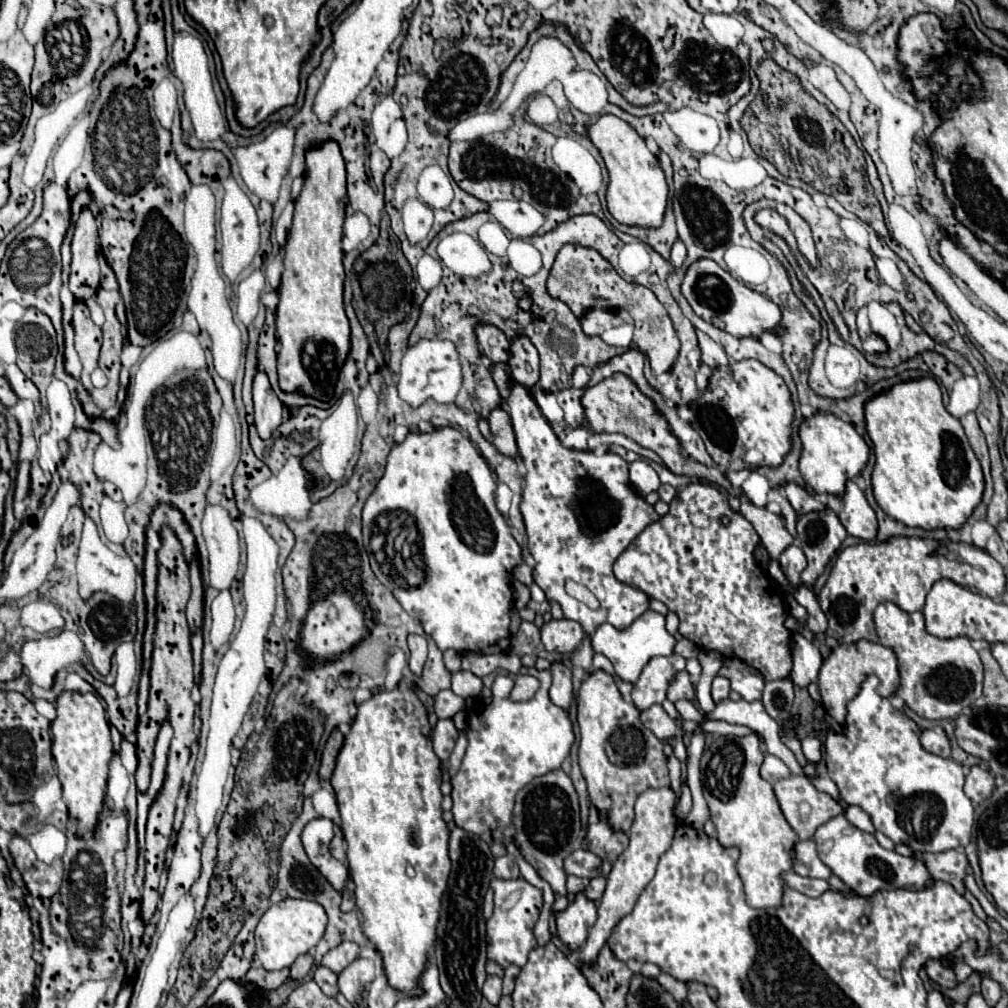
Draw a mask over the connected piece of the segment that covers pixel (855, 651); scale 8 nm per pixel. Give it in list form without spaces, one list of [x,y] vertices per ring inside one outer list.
[[[861,639],[857,643],[849,643],[849,645],[837,645],[829,657],[823,661],[821,671],[819,671],[819,693],[821,693],[821,701],[825,711],[837,721],[843,723],[845,721],[845,705],[849,699],[853,699],[859,691],[861,681],[865,679],[865,675],[875,673],[881,681],[881,695],[889,697],[897,691],[899,687],[899,671],[897,671],[897,659],[893,649],[881,645],[881,643],[871,643],[867,639]]]

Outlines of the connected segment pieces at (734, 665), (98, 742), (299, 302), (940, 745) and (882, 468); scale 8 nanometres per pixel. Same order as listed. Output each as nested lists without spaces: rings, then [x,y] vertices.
[[[725,659],[723,667],[719,669],[717,675],[729,677],[731,689],[737,691],[743,699],[747,699],[747,701],[761,699],[761,691],[763,691],[765,681],[757,669],[749,667],[741,659]]]
[[[63,691],[57,697],[57,717],[51,723],[53,733],[53,757],[59,769],[59,781],[63,785],[63,801],[69,807],[69,815],[77,819],[79,835],[93,829],[99,819],[101,803],[107,789],[109,759],[113,755],[109,723],[105,709],[93,693]]]
[[[335,139],[321,141],[319,145],[307,149],[305,153],[305,183],[295,199],[295,215],[285,243],[283,255],[283,275],[279,285],[279,305],[277,305],[277,337],[281,343],[279,351],[279,385],[283,391],[301,389],[305,395],[313,395],[321,401],[329,401],[337,381],[337,373],[345,363],[349,353],[349,321],[343,309],[343,219],[347,205],[347,183],[345,183],[345,161]]]
[[[939,729],[923,731],[923,735],[921,735],[921,745],[923,745],[927,751],[931,751],[931,753],[935,753],[935,755],[939,755],[939,757],[949,757],[949,755],[951,755],[949,739],[947,739],[947,735],[945,735],[943,731],[939,731]]]
[[[921,377],[913,381],[895,383],[893,387],[877,393],[865,403],[867,435],[875,451],[875,467],[871,475],[873,495],[879,507],[897,521],[909,527],[937,529],[937,527],[961,527],[965,519],[979,505],[983,495],[981,465],[965,437],[961,421],[953,417],[941,397],[941,387],[933,377]]]

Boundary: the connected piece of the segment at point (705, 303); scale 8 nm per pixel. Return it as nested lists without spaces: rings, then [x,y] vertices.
[[[701,259],[689,265],[681,283],[681,293],[699,317],[735,337],[757,337],[761,331],[775,331],[781,319],[781,311],[773,301],[763,299],[757,291],[733,279],[731,273],[721,269],[713,259]]]

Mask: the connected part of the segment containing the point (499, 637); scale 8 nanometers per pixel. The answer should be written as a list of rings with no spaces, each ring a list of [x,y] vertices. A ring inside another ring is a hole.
[[[447,425],[441,429],[433,429],[431,433],[409,433],[403,443],[397,443],[387,457],[385,473],[383,473],[381,481],[377,483],[377,489],[371,493],[371,497],[367,499],[367,503],[363,507],[363,543],[365,543],[365,551],[371,559],[373,573],[395,595],[395,599],[401,603],[401,607],[409,615],[413,615],[421,621],[425,633],[429,637],[433,637],[433,641],[437,643],[437,647],[441,651],[455,649],[459,653],[475,651],[475,653],[483,653],[483,655],[509,651],[509,609],[513,605],[511,575],[513,575],[515,565],[521,563],[521,547],[515,541],[515,537],[511,535],[511,529],[505,523],[503,515],[495,507],[495,499],[493,499],[495,487],[497,485],[493,481],[491,469],[485,463],[485,459],[481,457],[481,453],[477,453],[477,447],[463,433],[459,433],[457,429]]]

